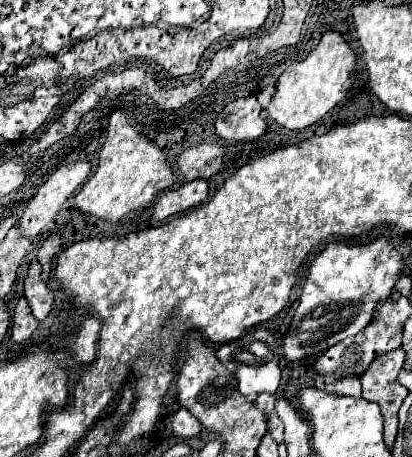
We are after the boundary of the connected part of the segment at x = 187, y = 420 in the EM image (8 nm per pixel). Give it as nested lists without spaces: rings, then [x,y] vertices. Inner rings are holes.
[[[180,409],[178,413],[172,415],[172,429],[174,429],[176,437],[186,439],[186,437],[200,435],[202,425],[200,425],[200,421],[188,409]]]

